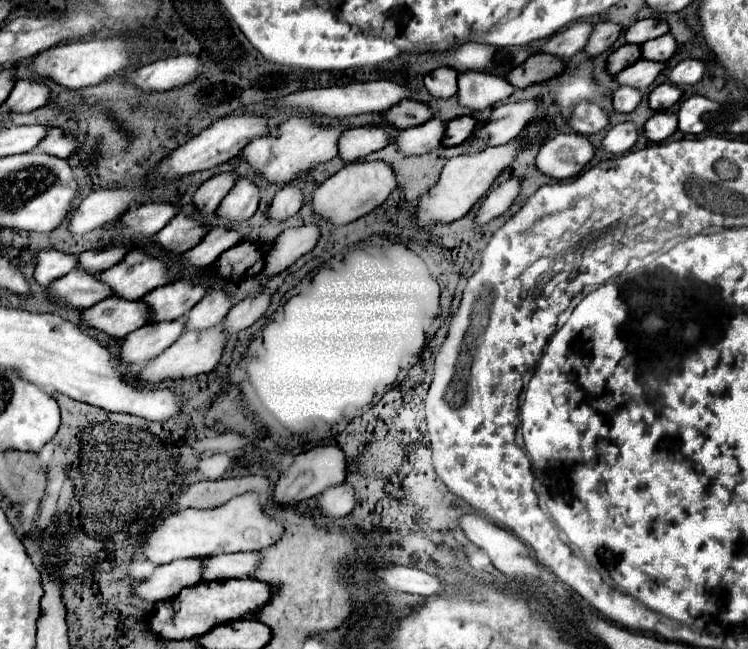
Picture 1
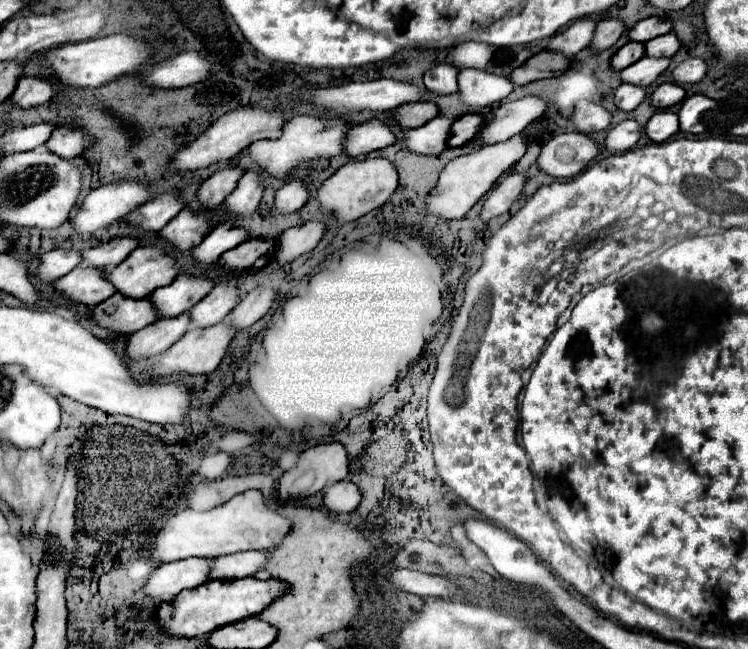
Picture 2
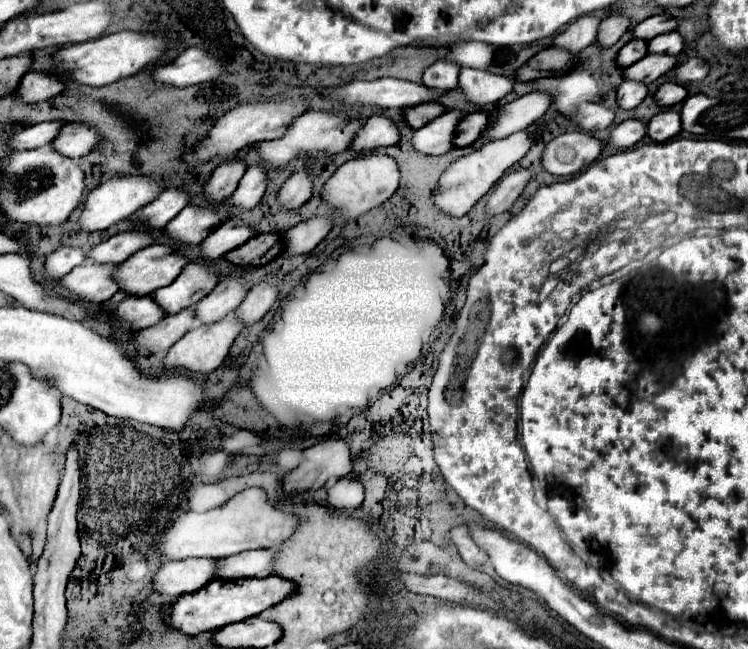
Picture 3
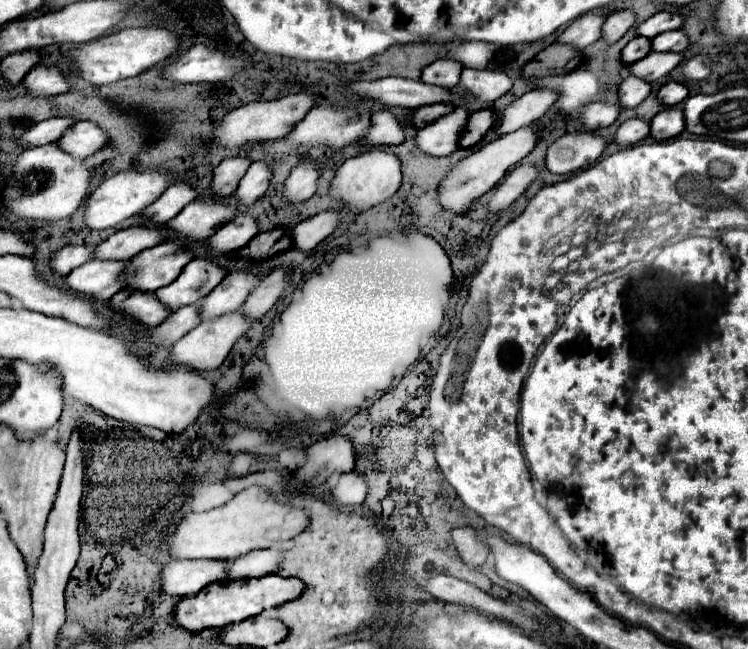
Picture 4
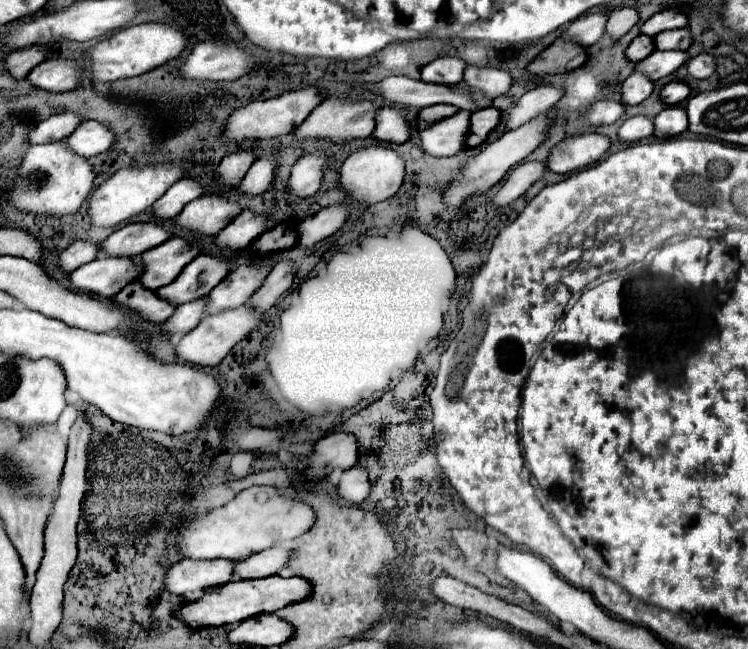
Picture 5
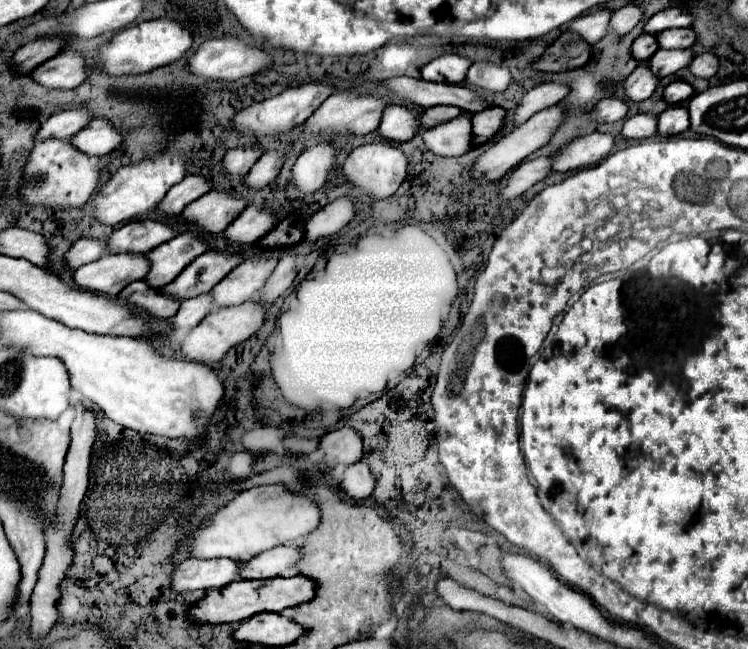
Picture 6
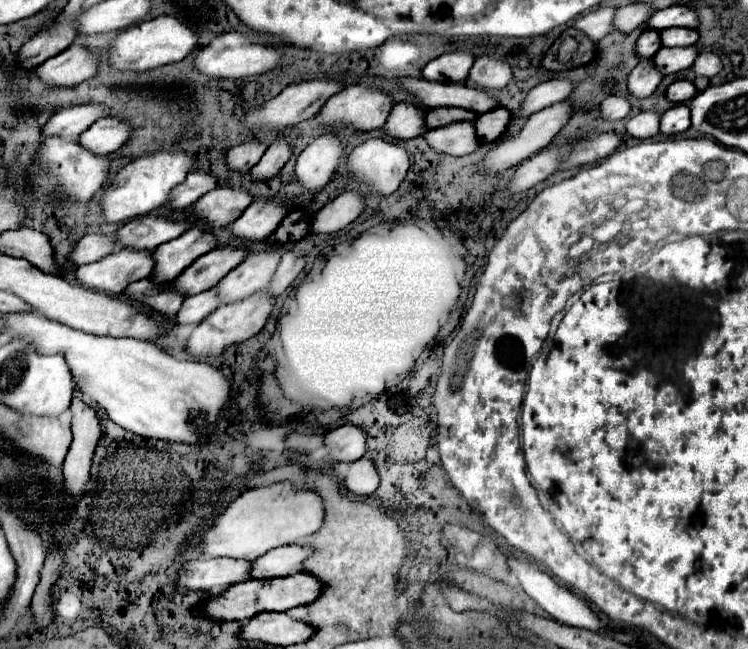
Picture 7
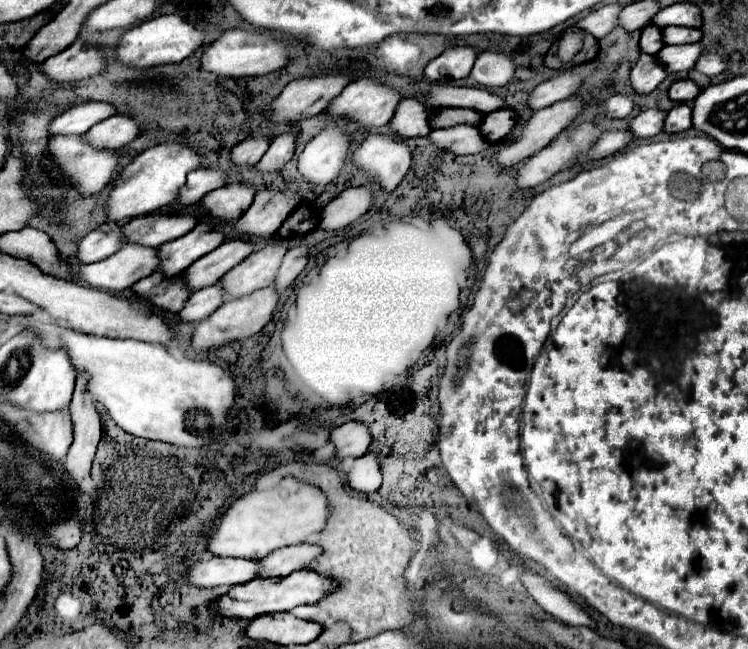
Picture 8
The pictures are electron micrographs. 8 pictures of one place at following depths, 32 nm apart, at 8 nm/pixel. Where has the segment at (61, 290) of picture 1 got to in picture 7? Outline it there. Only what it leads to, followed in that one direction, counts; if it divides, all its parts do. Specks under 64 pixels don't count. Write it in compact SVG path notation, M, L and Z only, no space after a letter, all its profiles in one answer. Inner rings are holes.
M122 248L98 262L80 266L76 270L76 280L92 290L120 294L132 282L148 278L152 270L154 270L152 250Z

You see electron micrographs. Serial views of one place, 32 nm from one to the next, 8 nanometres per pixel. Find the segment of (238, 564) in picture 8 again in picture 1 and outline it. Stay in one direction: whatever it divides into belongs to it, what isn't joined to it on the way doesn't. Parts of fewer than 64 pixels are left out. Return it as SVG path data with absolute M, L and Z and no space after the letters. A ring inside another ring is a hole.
M174 560L170 564L156 566L154 572L136 586L134 594L150 602L172 600L182 588L202 582L200 566L204 566L204 560Z

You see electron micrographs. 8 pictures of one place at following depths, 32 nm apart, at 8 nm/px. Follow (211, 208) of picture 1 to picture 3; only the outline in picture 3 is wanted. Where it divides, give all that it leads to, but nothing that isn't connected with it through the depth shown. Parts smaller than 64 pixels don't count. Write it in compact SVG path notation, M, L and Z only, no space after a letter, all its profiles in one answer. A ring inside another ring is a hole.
M232 158L232 160L222 162L222 164L214 170L212 178L208 180L208 184L206 184L206 188L204 188L206 200L216 204L216 202L224 202L226 198L230 198L232 192L234 192L236 186L238 186L240 178L244 176L246 168L248 168L248 164L246 164L244 160L240 160L240 158Z

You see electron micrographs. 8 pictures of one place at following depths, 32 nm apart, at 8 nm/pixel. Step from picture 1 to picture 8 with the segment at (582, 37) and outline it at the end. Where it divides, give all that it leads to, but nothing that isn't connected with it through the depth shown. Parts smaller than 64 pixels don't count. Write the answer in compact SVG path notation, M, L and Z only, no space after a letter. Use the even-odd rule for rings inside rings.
M606 4L606 6L590 12L586 18L582 18L582 20L578 22L578 26L600 40L600 38L604 38L614 26L618 26L618 16L620 16L622 8L624 8L624 4Z

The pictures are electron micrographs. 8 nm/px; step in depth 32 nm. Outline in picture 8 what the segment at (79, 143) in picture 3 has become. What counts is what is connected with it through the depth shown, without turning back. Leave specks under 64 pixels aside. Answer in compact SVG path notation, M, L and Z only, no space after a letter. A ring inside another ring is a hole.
M116 114L112 118L102 120L100 124L92 126L90 132L86 132L86 138L96 148L122 148L130 144L134 138L138 138L142 132L142 126L136 118L128 114Z

